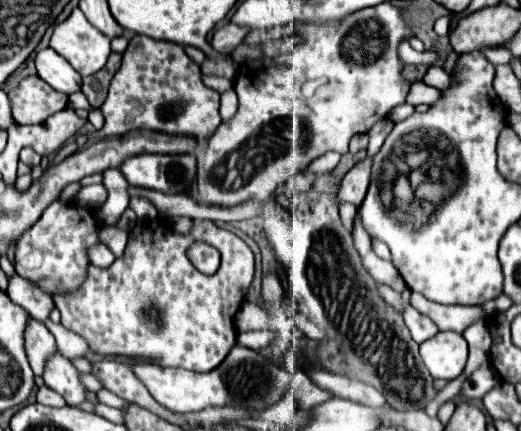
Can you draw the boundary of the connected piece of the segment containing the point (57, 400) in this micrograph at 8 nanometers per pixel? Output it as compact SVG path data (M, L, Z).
M40 387L36 393L36 401L42 405L50 405L50 407L64 407L66 401L62 395L58 395L56 391L48 389L48 387Z

